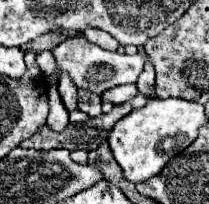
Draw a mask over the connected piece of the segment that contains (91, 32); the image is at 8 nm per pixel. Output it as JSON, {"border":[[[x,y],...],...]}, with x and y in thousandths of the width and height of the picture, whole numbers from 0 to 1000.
{"border":[[[421,132],[402,162],[392,162],[421,201],[440,201],[440,211],[459,211],[459,221],[478,221],[478,230],[498,230],[498,240],[526,240],[526,250],[545,250],[545,240],[565,240],[565,201],[536,181],[536,172],[517,172],[507,152],[488,152],[488,142],[459,142],[459,132]]]}

